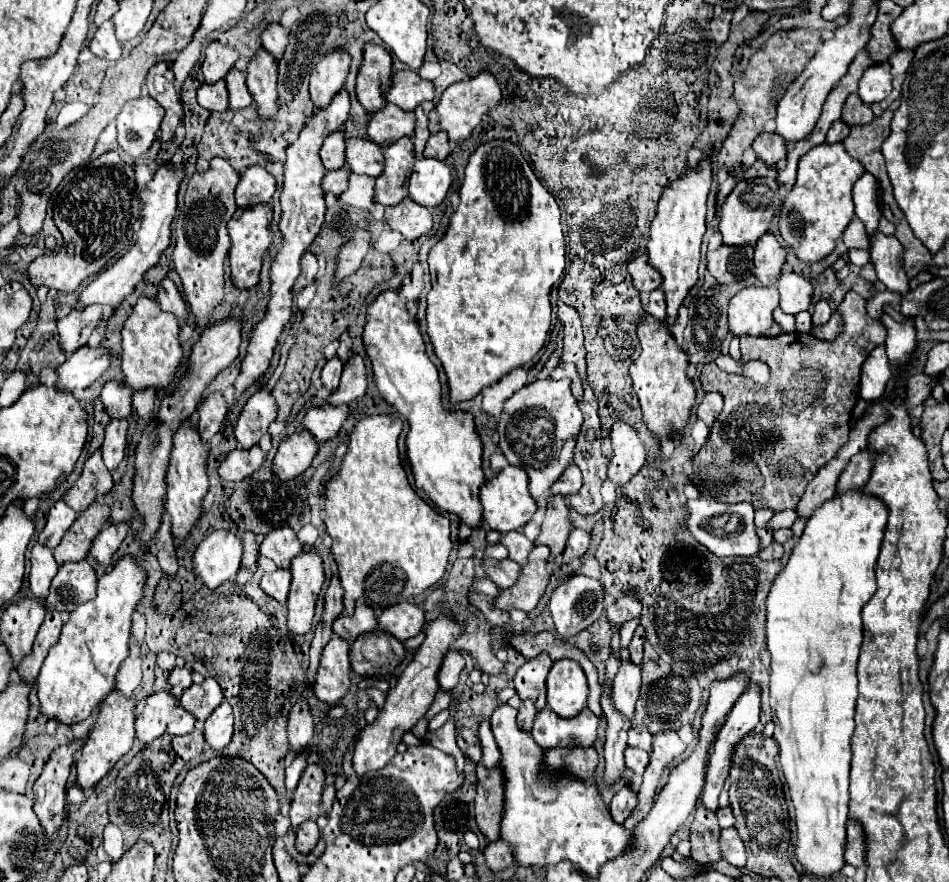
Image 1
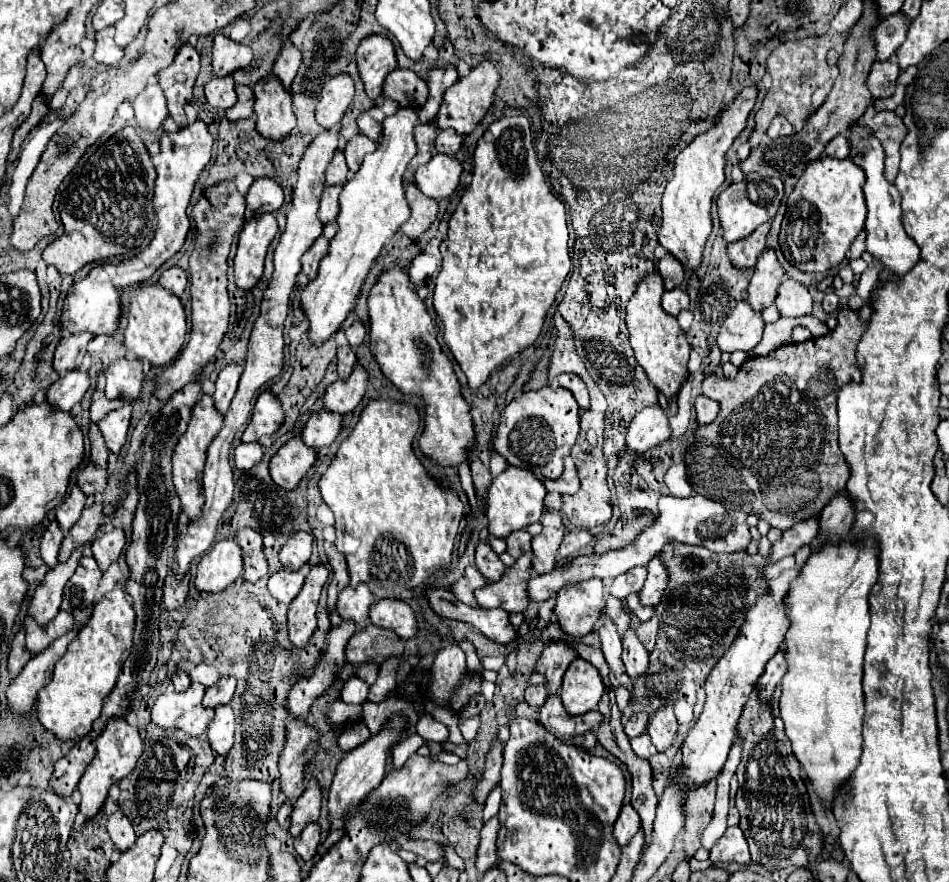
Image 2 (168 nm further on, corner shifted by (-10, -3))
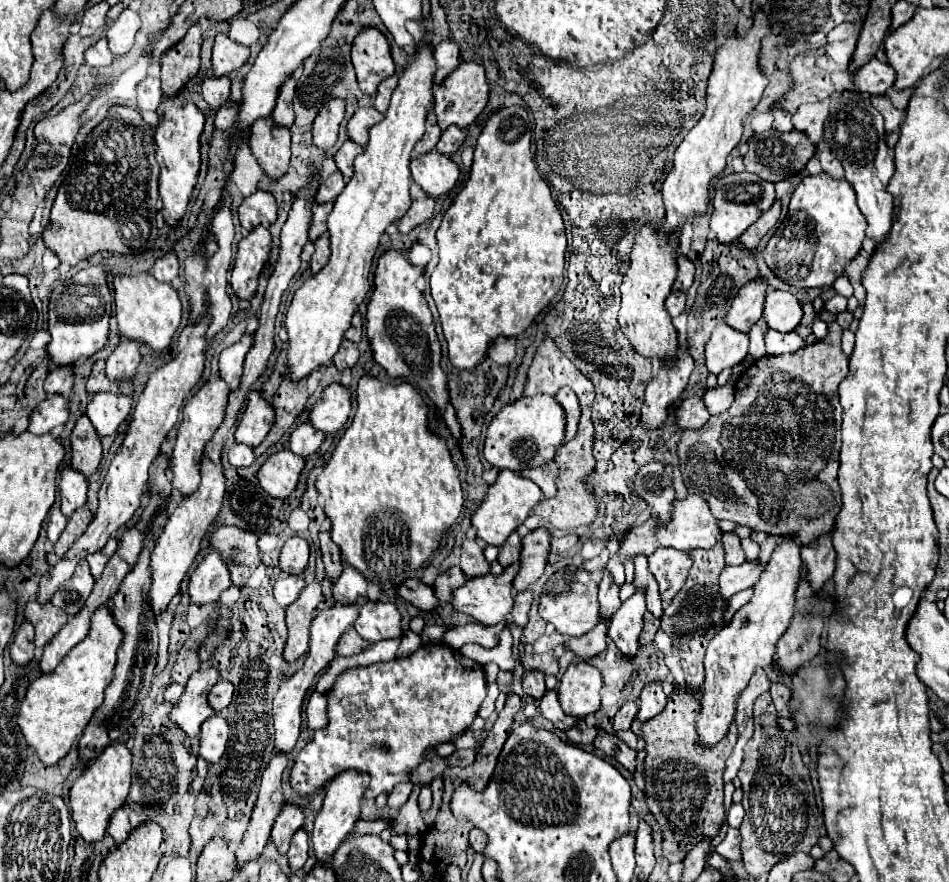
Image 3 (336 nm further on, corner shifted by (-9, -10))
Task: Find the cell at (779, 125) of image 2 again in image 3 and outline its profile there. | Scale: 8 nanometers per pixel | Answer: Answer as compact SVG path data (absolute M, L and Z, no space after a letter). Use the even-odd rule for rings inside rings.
M773 110L773 116L775 116L773 128L775 128L777 132L789 132L789 130L793 130L791 114L789 114L789 112L785 112L785 110Z

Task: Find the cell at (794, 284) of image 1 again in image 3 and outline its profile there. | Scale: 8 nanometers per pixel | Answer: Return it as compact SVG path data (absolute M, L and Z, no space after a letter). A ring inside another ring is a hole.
M769 290L765 298L763 318L767 320L769 328L779 332L791 332L799 326L803 318L803 308L791 292Z

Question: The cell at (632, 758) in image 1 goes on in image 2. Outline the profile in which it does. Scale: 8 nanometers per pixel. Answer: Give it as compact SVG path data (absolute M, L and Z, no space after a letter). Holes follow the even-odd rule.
M642 733L642 735L634 737L634 739L630 739L630 745L632 745L634 753L638 753L638 757L644 757L644 759L648 759L650 755L656 753L656 747L652 745L648 733Z

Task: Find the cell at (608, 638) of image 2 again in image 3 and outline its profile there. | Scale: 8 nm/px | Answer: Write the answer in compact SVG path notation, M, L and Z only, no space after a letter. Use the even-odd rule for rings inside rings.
M607 570L603 576L603 582L599 584L599 604L601 604L601 620L609 624L613 612L617 612L617 608L621 606L621 600L619 600L619 586L615 586Z

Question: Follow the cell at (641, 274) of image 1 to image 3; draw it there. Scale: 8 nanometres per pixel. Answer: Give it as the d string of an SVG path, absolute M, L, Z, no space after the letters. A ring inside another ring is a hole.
M677 258L677 280L673 284L673 290L681 290L681 292L687 292L693 284L693 276L695 276L695 266L687 260L687 258Z

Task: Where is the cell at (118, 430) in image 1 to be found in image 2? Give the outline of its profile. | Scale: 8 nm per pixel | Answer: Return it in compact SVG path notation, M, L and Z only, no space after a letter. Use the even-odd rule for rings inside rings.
M124 403L120 409L110 411L106 417L102 417L98 423L98 429L106 441L106 447L114 453L118 453L122 449L122 445L126 443L130 415L132 415L130 403Z

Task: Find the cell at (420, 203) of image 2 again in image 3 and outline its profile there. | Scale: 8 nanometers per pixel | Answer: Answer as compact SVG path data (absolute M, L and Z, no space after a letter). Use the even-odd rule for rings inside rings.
M415 182L411 184L411 200L413 200L413 204L411 204L409 212L397 222L397 228L401 234L409 234L419 224L431 220L433 212L435 212L435 200L429 198Z

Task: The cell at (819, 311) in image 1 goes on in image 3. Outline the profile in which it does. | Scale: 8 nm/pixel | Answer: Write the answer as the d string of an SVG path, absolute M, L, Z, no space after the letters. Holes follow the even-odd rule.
M833 296L827 304L825 304L825 310L833 312L833 314L839 314L839 312L845 312L847 310L847 298L845 296Z

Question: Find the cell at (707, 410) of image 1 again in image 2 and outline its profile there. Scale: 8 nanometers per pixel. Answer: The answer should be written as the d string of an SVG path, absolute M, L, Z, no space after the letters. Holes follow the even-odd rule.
M698 395L694 407L696 407L696 421L698 421L698 425L708 425L718 415L718 403L710 401L704 395Z

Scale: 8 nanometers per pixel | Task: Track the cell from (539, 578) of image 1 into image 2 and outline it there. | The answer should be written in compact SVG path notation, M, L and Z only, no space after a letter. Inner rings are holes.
M524 553L512 567L506 569L506 573L494 581L486 583L486 587L476 589L474 597L476 603L484 609L500 607L508 613L522 613L530 599L526 593L526 583L530 579L530 565L532 565L532 553Z

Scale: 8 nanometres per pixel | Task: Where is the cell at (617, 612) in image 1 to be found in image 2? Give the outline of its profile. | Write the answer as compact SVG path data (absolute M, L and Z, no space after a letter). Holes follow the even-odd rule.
M654 557L650 563L648 563L648 579L640 591L640 601L642 605L652 605L656 607L664 595L664 589L668 585L668 579L670 579L670 573L666 569L666 563L662 561L662 557Z

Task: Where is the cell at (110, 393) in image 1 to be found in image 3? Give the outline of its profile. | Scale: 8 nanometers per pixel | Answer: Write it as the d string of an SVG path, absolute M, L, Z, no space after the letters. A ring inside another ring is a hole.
M121 338L119 346L113 350L113 354L107 358L105 374L111 380L133 380L137 366L141 362L139 344L127 338Z

